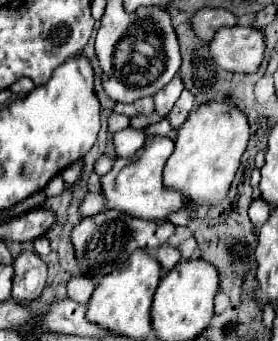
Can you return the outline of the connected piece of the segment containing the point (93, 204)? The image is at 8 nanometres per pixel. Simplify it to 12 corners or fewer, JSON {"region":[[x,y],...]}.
{"region":[[89,192],[81,204],[83,216],[95,216],[105,206],[101,192]]}

